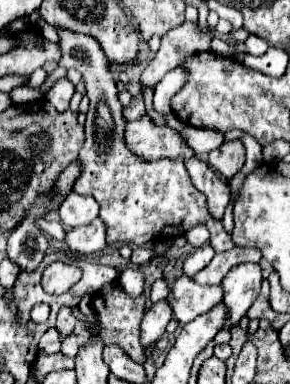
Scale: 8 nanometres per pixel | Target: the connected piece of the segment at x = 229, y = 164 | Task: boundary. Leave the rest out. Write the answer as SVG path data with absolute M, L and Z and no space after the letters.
M240 140L224 142L220 148L210 152L210 166L230 180L246 162L246 152Z

